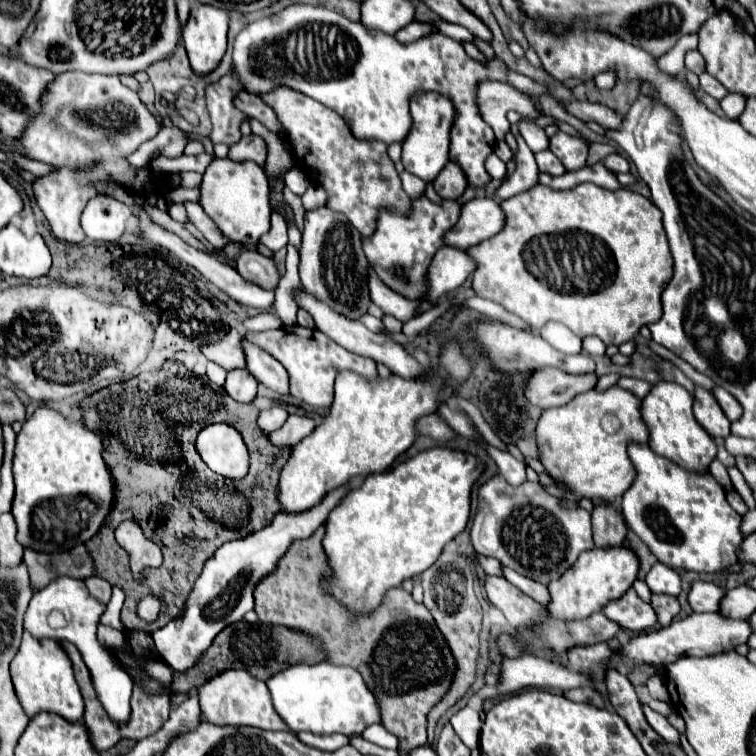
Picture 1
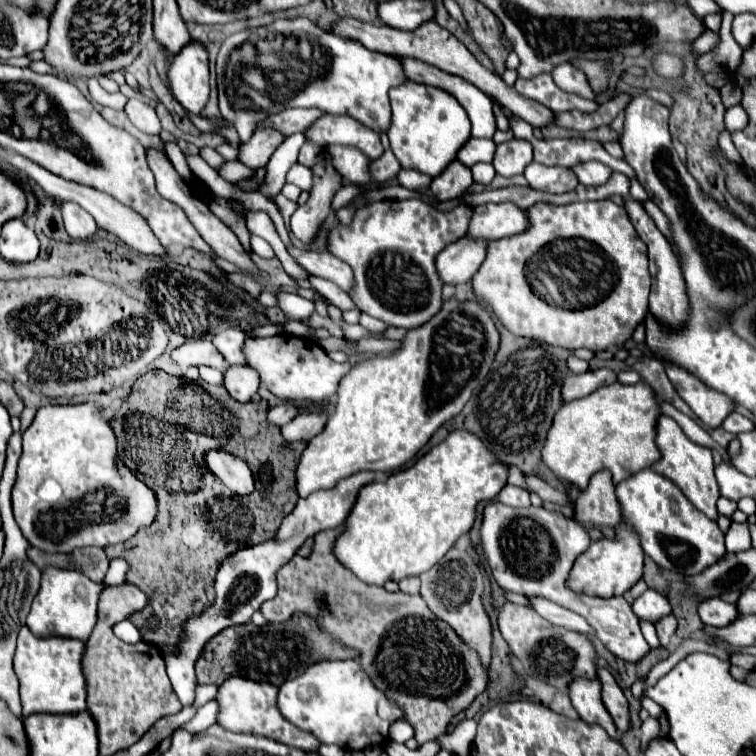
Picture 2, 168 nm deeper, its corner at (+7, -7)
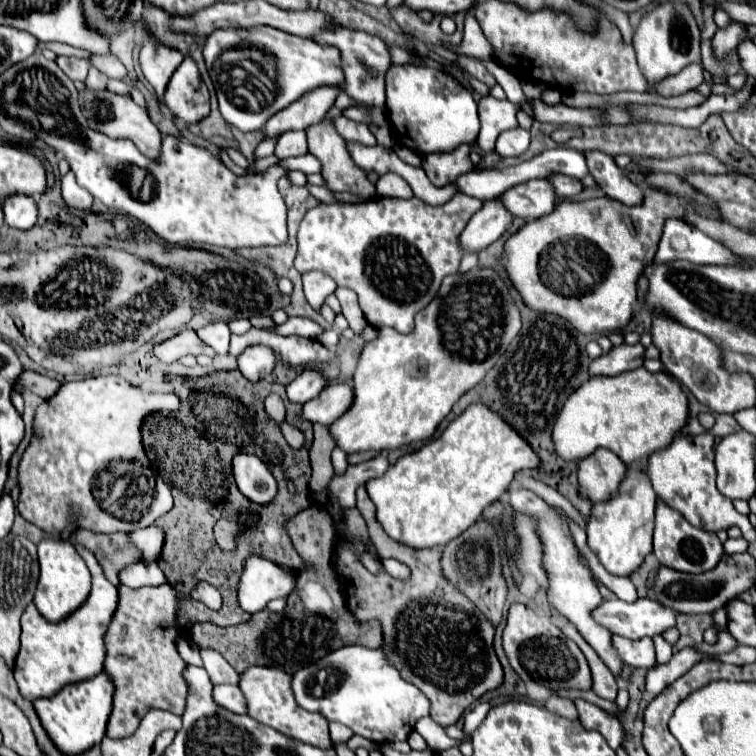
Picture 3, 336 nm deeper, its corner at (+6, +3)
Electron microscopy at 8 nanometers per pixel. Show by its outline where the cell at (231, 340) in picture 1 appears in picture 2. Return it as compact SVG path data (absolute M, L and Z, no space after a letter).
M194 339L194 341L180 345L178 349L174 349L170 353L170 359L178 365L196 365L196 367L208 365L208 367L216 367L220 371L224 371L228 367L224 357L214 349L214 345L204 339Z

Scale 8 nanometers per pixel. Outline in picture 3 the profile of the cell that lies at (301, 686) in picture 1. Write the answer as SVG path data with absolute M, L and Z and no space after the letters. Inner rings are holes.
M361 645L341 647L317 663L317 669L299 669L293 675L293 695L299 707L323 715L327 721L337 721L349 727L355 735L367 737L373 743L405 741L419 717L429 715L429 701L423 693L403 681L399 671L387 665L379 649ZM317 683L317 695L313 685Z

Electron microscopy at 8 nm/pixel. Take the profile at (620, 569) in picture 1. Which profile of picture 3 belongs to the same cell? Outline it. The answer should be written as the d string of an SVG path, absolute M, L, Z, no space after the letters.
M631 465L623 485L609 503L595 503L587 523L587 545L601 559L601 565L617 577L629 577L643 563L645 555L651 553L653 537L653 513L657 495L651 487L647 473Z

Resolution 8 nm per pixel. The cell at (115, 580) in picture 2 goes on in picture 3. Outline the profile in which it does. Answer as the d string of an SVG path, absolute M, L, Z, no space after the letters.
M147 527L141 531L131 531L131 533L127 533L127 537L141 551L143 561L149 561L149 563L157 561L159 551L161 551L161 537L163 537L163 531L159 527Z

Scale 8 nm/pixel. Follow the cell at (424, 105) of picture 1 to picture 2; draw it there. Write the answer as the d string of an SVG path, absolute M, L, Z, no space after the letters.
M402 83L390 91L392 121L388 129L390 147L404 169L418 169L430 177L442 173L470 139L470 119L454 95L422 83Z

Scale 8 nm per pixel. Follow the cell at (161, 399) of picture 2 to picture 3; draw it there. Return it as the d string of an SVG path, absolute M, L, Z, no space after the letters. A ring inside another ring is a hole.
M213 371L203 377L167 375L167 383L173 385L173 391L181 401L179 409L151 413L141 425L145 455L149 457L151 467L169 485L175 499L173 509L155 521L155 525L165 533L157 563L165 573L167 583L179 595L177 625L181 629L191 629L193 623L207 621L221 627L239 625L251 617L235 601L239 573L243 571L243 557L249 553L259 553L277 565L285 563L297 571L305 567L295 551L287 551L291 543L285 535L285 521L295 517L295 505L297 513L311 505L307 495L311 477L307 451L313 441L313 427L309 421L299 417L301 405L291 405L285 401L285 385L273 383L269 379L251 383L239 371ZM211 389L223 389L223 393L213 393ZM271 393L281 395L281 399L287 403L287 423L305 433L305 445L301 449L289 447L279 425L265 415L263 401ZM237 453L257 455L269 467L279 483L279 491L271 503L255 505L237 489L231 473L231 457ZM219 519L233 519L241 527L235 553L219 551L213 539L213 525ZM199 579L209 581L219 589L223 597L219 611L213 611L191 597L191 589Z

